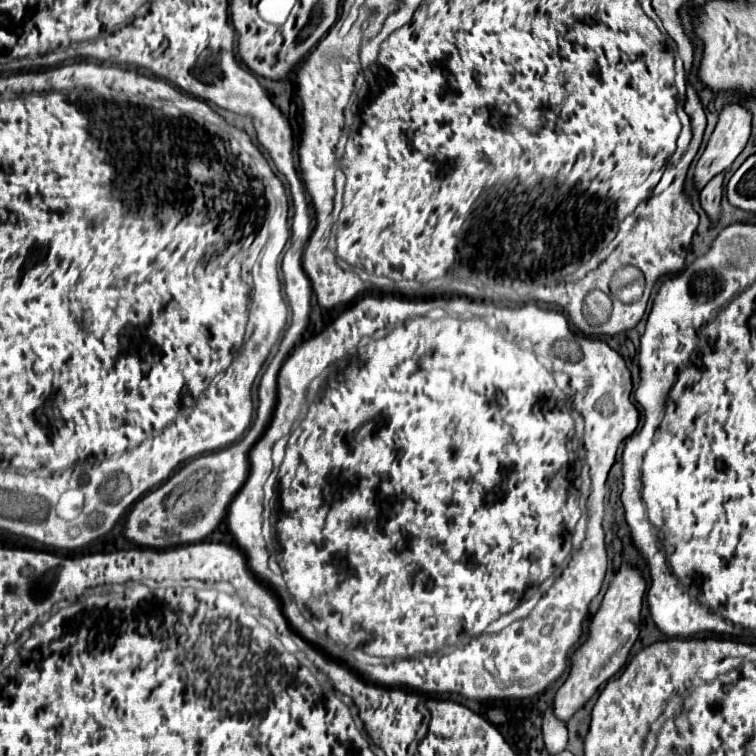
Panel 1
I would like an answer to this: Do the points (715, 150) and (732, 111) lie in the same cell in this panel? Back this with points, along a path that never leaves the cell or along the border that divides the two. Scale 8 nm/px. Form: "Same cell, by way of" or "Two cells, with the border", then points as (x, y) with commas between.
Same cell, by way of (720, 131)

